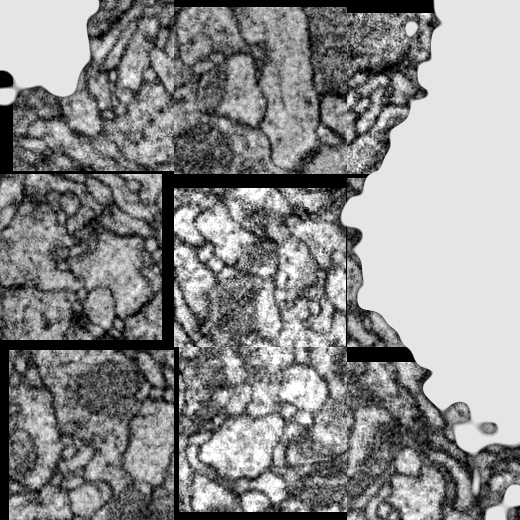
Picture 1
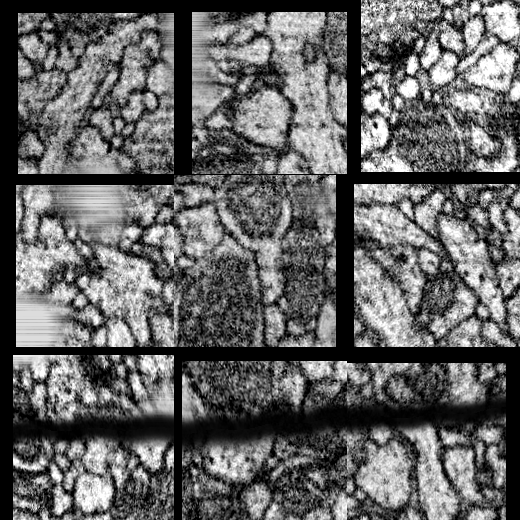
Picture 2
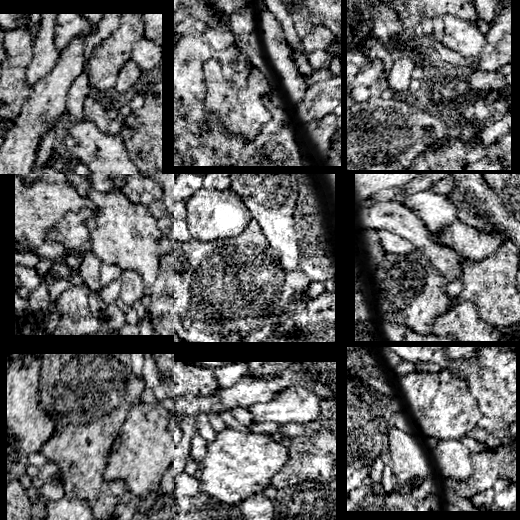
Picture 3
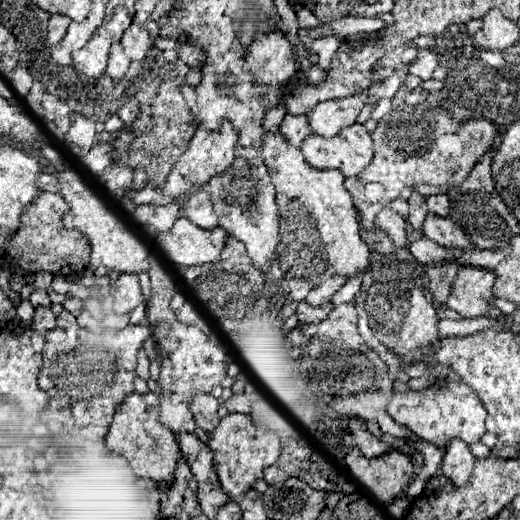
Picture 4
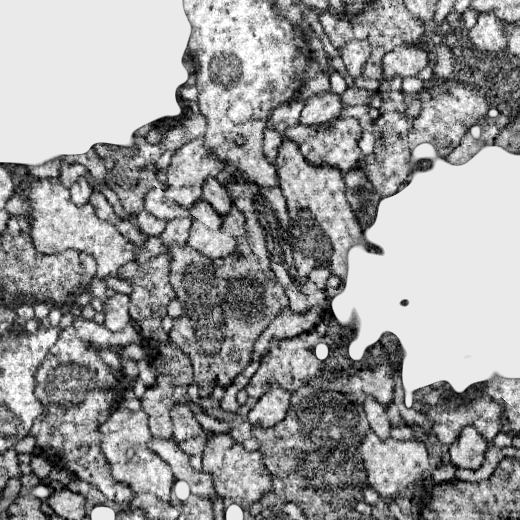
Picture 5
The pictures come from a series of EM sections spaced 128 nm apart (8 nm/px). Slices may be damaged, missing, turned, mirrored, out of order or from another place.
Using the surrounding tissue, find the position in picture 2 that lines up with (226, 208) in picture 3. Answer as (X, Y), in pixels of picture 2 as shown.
(210, 229)

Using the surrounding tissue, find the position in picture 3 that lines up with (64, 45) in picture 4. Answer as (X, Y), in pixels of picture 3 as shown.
(73, 50)

